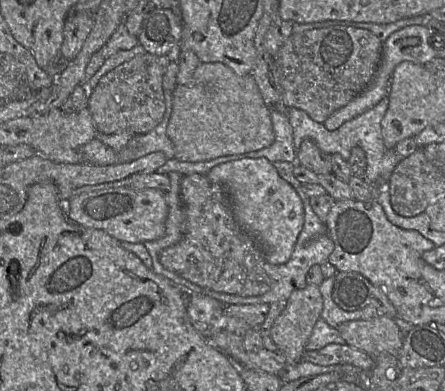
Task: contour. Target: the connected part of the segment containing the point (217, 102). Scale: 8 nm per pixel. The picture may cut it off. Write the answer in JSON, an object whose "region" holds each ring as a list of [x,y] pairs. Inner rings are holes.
{"region":[[[200,62],[189,84],[175,86],[166,133],[174,146],[174,158],[190,162],[257,151],[275,140],[271,109],[265,104],[253,75],[239,76],[221,62]]]}

